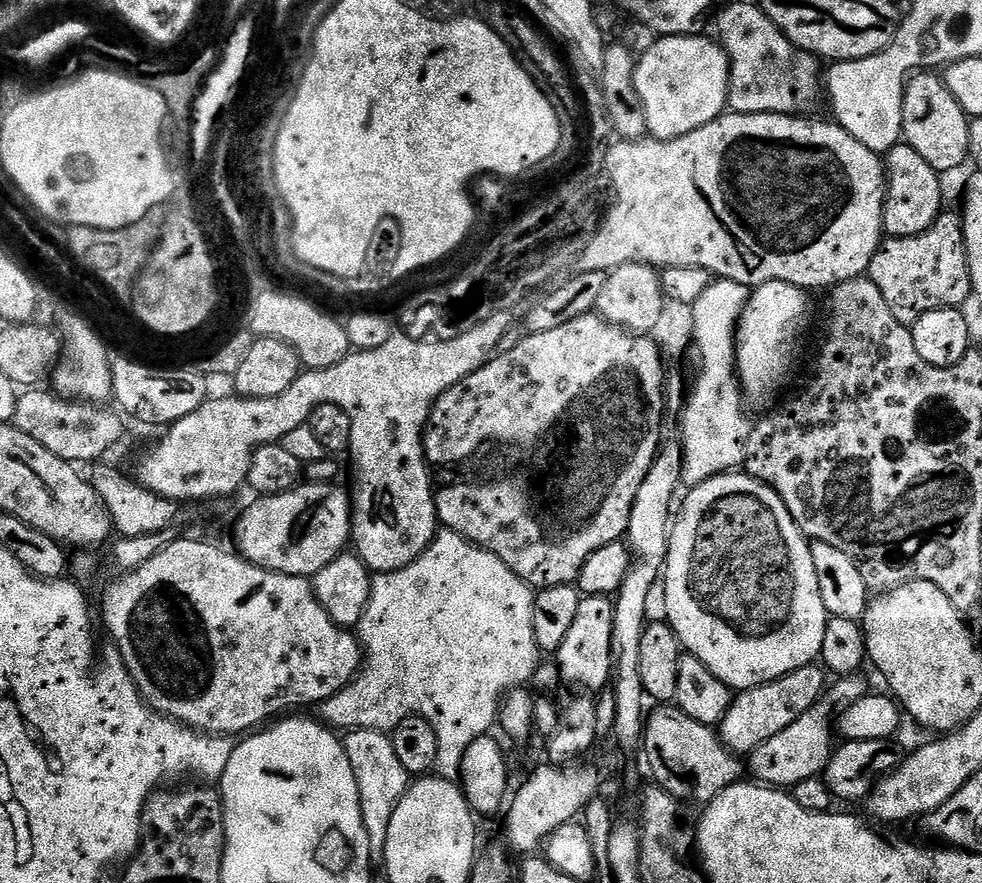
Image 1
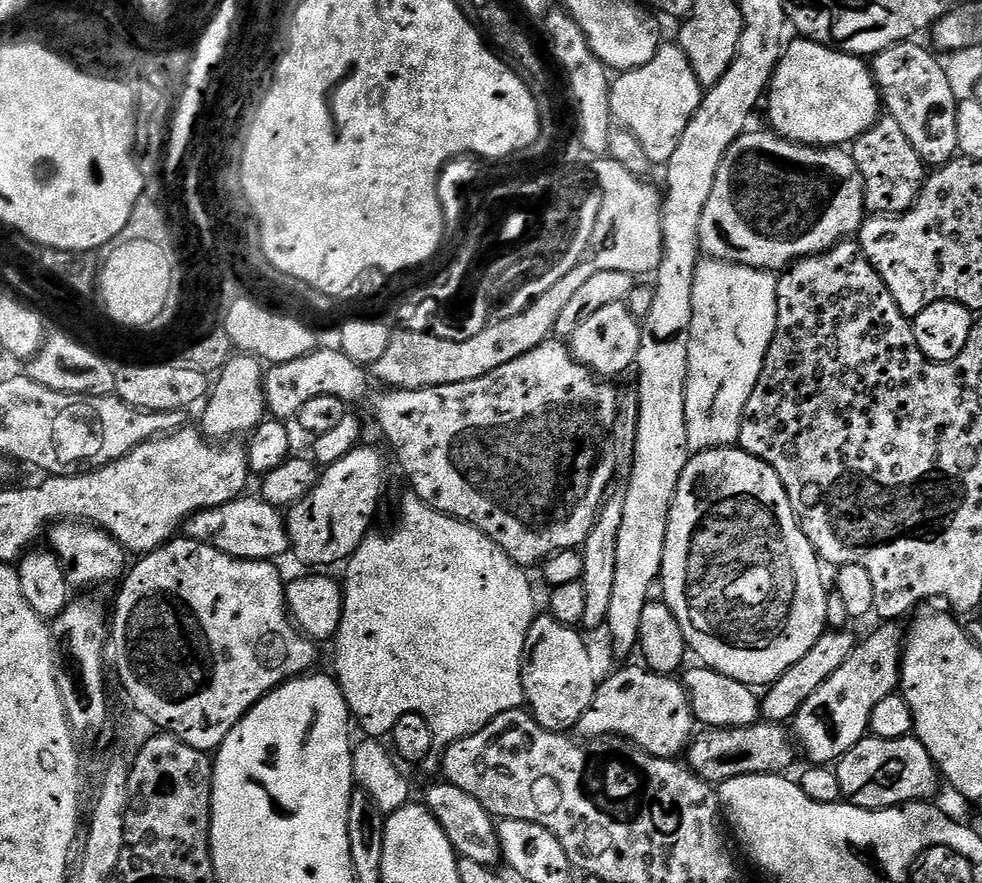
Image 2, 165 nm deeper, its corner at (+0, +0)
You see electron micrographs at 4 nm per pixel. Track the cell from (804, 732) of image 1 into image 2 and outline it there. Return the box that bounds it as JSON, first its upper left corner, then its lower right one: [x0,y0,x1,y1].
[794,622,905,766]

